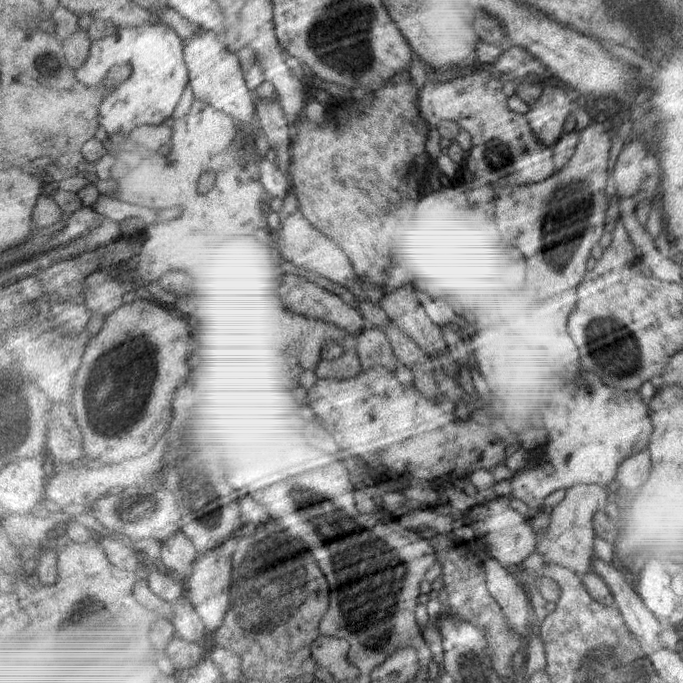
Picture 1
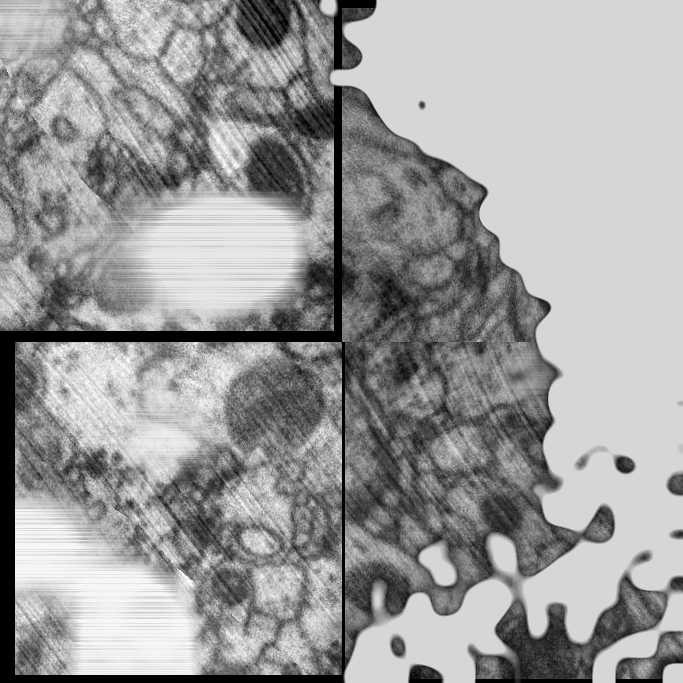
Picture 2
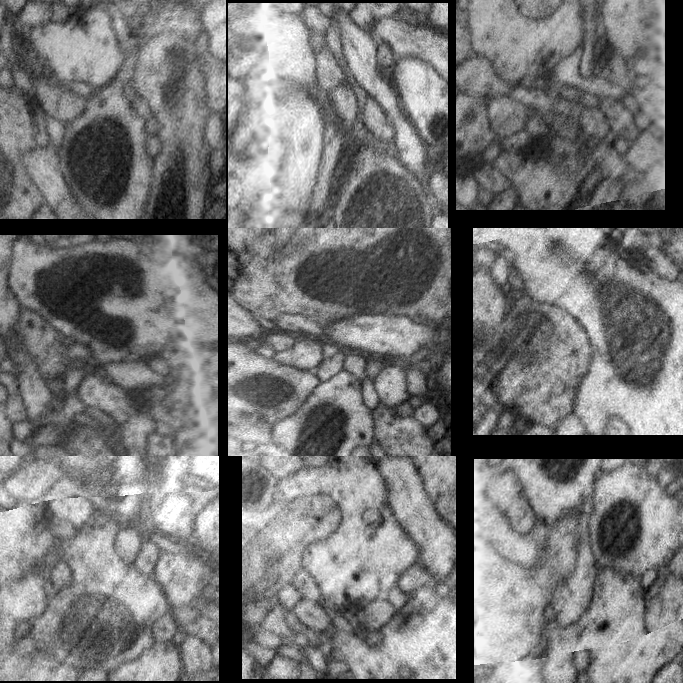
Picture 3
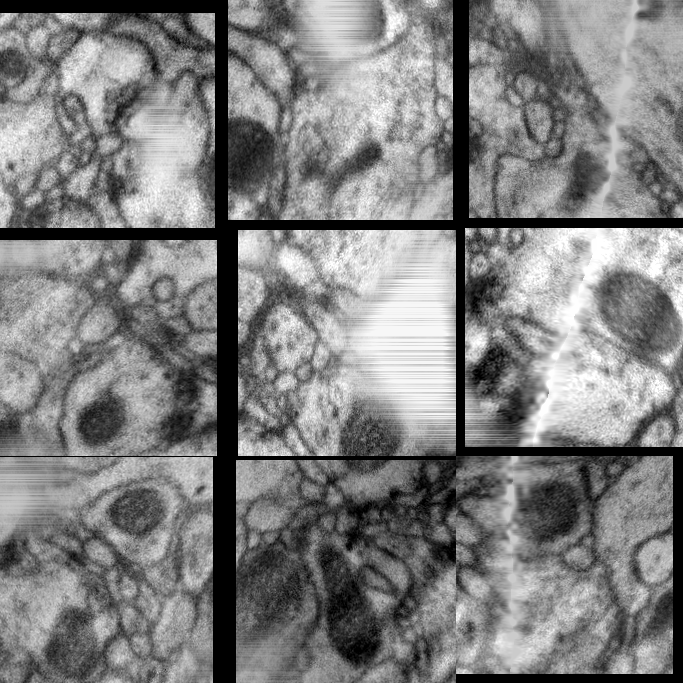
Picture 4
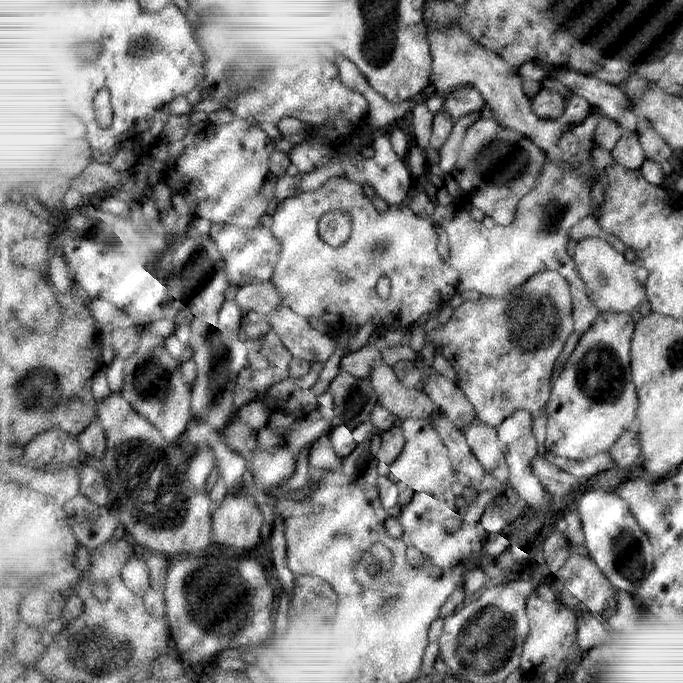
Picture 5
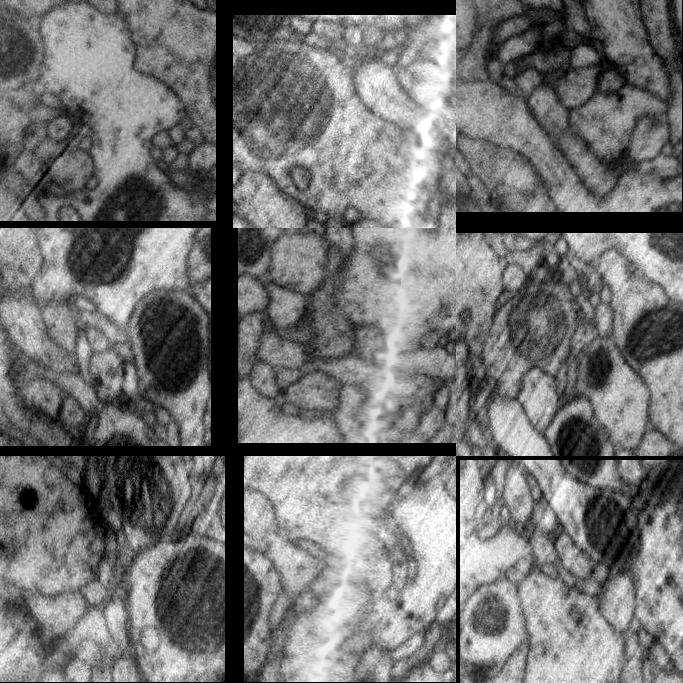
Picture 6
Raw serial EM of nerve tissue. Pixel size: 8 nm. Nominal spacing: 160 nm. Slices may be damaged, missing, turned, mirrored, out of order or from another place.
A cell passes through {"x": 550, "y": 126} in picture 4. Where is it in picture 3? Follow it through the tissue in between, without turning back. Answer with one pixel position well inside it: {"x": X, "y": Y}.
{"x": 307, "y": 355}

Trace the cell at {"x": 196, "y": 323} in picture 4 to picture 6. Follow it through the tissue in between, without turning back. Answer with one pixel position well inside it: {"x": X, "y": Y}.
{"x": 300, "y": 258}

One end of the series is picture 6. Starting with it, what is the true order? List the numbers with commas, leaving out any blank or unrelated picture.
6, 2, 5, 3, 1, 4

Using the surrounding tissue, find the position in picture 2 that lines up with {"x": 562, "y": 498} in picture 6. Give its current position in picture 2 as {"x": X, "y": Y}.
{"x": 205, "y": 130}

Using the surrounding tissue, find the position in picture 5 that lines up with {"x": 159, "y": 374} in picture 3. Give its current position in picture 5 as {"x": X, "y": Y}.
{"x": 401, "y": 106}

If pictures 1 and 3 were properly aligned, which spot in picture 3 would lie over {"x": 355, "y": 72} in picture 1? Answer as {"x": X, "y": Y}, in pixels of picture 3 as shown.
{"x": 99, "y": 335}

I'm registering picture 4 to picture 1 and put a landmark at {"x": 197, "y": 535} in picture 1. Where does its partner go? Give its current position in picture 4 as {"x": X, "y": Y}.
{"x": 173, "y": 542}

